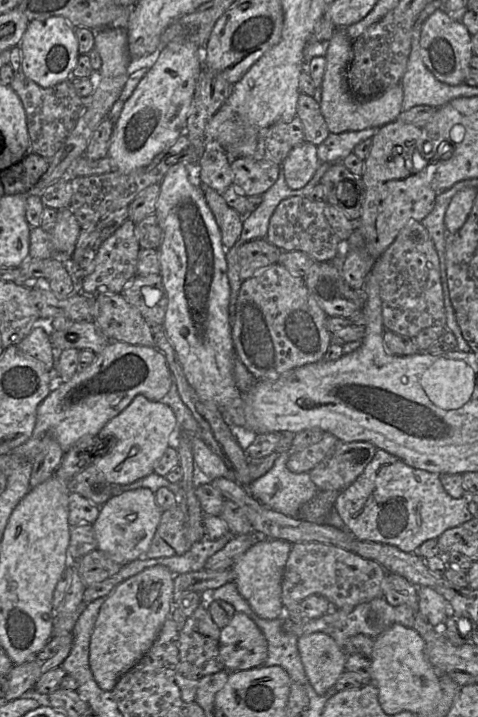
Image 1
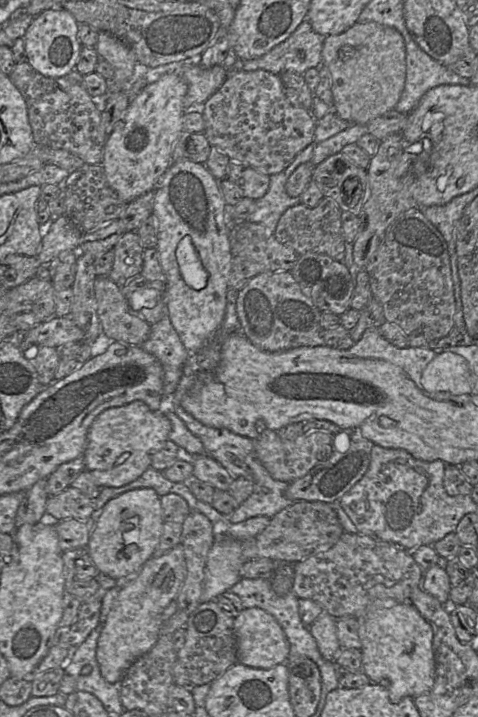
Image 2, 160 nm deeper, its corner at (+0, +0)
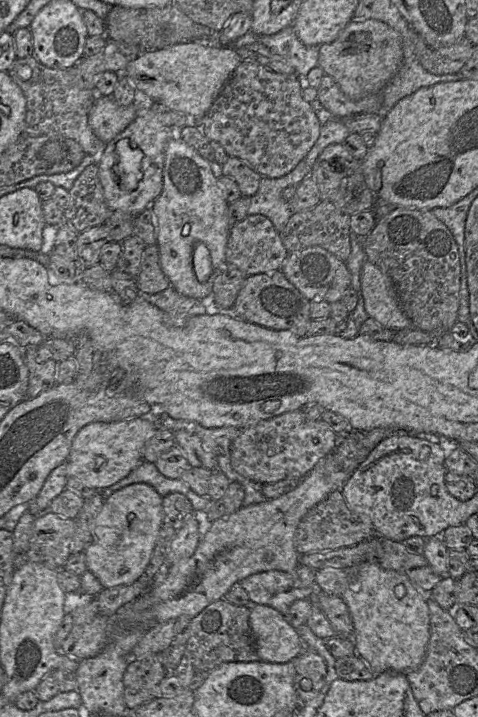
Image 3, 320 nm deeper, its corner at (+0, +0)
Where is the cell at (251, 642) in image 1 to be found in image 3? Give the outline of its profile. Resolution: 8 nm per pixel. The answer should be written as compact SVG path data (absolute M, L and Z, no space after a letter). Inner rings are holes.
M251 603L249 607L249 624L259 661L293 661L303 651L296 629L270 606Z

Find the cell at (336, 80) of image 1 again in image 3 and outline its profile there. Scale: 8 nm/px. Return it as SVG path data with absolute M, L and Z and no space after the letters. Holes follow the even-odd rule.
M375 19L351 20L333 42L320 45L318 52L318 66L336 81L349 99L355 101L381 91L397 73L403 60L400 35Z

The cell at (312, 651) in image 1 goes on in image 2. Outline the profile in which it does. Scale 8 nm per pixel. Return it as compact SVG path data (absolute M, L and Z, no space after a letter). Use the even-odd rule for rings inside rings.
M324 610L309 626L309 630L323 658L335 662L341 650L337 637L336 619Z

